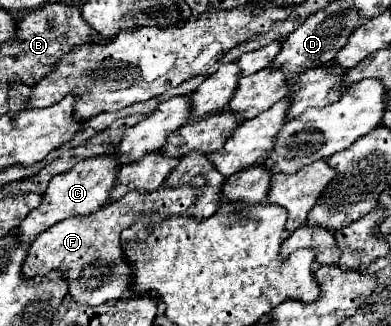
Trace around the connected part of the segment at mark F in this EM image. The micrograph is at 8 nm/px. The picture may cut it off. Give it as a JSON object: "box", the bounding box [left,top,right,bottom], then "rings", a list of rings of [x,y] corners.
{"box":[22,175,206,303],"rings":[[[194,175],[190,179],[190,185],[180,187],[168,187],[162,185],[158,191],[132,191],[118,201],[112,201],[104,207],[100,207],[96,213],[90,215],[78,215],[64,219],[62,223],[56,223],[48,227],[42,235],[34,239],[30,245],[28,257],[22,265],[24,277],[44,275],[52,269],[60,269],[68,277],[68,295],[76,299],[78,303],[106,303],[108,299],[120,299],[130,291],[132,285],[132,271],[124,271],[124,259],[122,259],[122,245],[120,245],[120,233],[122,229],[130,227],[134,219],[138,219],[140,213],[160,209],[164,215],[180,213],[184,215],[194,199],[198,199],[200,189],[204,189],[206,177]]]}

